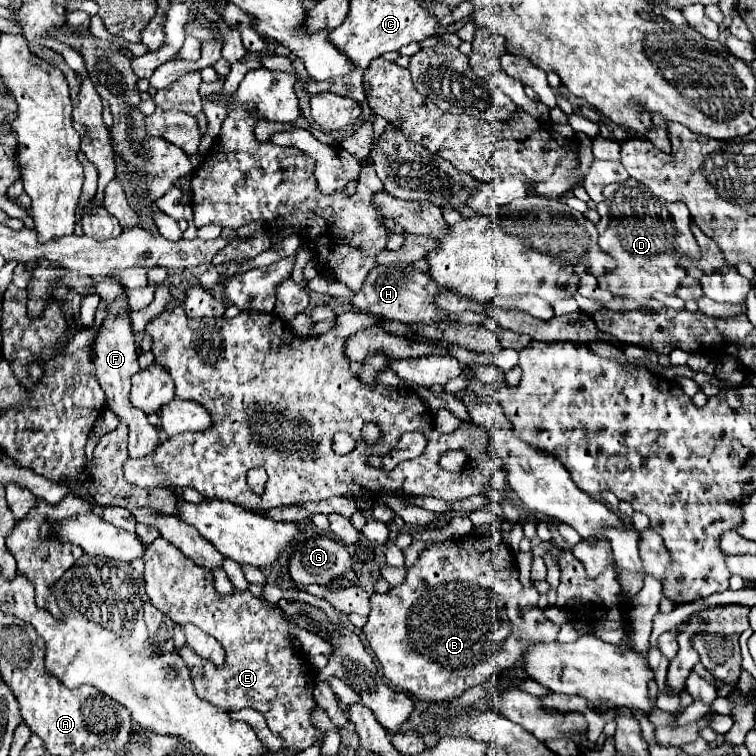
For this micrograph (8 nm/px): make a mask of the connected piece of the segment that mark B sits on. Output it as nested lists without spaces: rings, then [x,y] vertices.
[[[473,533],[467,535],[467,539],[447,541],[439,547],[427,545],[417,557],[415,565],[407,569],[407,577],[401,585],[389,589],[383,595],[371,595],[371,613],[363,627],[365,639],[379,659],[385,679],[421,701],[445,703],[461,697],[465,689],[489,681],[501,671],[493,657],[503,651],[505,645],[519,645],[525,649],[527,643],[535,645],[557,639],[559,627],[537,609],[537,589],[521,587],[515,557],[501,541],[499,533],[497,537],[489,539],[479,537],[487,535]]]

